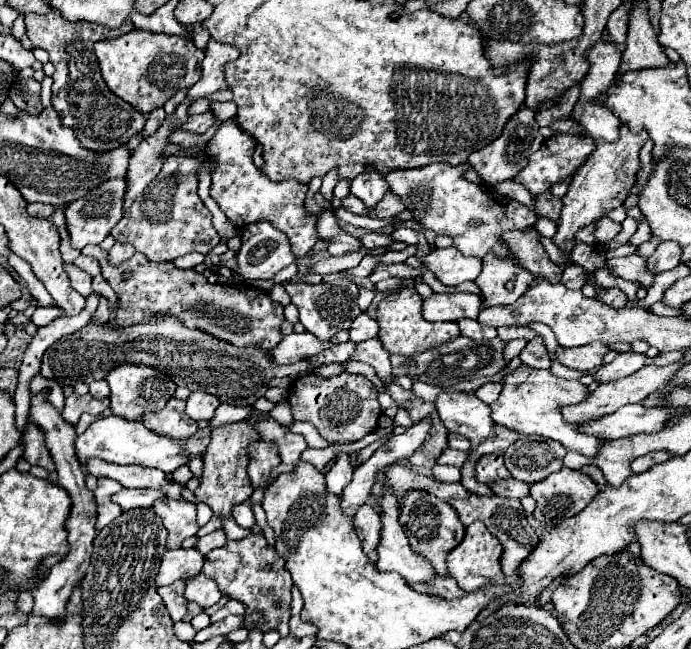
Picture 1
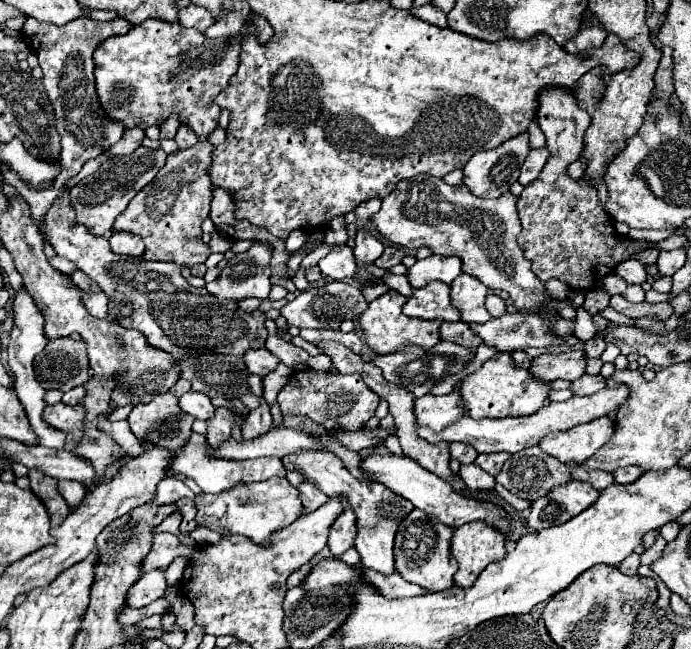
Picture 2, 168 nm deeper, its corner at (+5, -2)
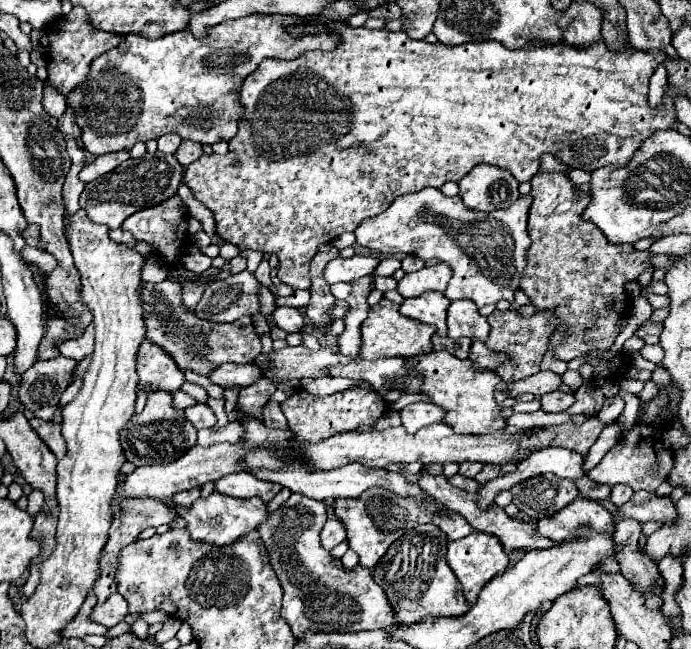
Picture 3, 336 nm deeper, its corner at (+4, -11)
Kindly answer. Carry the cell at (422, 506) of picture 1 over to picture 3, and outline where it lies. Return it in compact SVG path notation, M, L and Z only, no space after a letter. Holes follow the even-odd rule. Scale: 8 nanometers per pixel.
M433 523L417 525L415 529L409 529L397 543L391 545L385 559L377 563L373 569L373 579L379 583L391 605L395 607L395 623L417 623L425 615L431 617L457 617L463 615L469 609L469 603L463 597L461 583L457 581L457 575L453 575L453 569L447 565L447 535Z

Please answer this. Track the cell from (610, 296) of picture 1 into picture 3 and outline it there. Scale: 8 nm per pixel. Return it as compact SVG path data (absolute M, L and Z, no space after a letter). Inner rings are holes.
M647 319L647 321L643 321L643 323L639 325L639 329L635 331L635 335L641 337L645 343L659 343L661 327L663 327L663 323L655 323L655 321Z

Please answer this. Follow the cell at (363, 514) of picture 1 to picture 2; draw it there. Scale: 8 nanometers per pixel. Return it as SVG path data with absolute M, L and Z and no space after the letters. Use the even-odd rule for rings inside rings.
M346 508L336 522L330 526L330 534L328 534L328 546L332 550L332 554L340 556L342 552L346 552L348 548L352 548L356 536L356 516L352 512L352 508Z

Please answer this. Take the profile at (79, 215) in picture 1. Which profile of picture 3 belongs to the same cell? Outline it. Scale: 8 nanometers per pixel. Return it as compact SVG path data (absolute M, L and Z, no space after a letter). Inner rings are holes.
M161 151L145 153L141 159L127 159L117 169L87 183L79 197L79 205L87 211L91 221L103 223L109 229L117 229L129 215L153 207L175 195L181 177L183 167L175 159L175 155L165 155Z

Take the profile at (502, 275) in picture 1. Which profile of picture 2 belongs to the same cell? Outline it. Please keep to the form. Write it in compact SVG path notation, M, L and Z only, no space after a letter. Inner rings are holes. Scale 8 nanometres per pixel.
M460 274L452 282L450 298L452 298L452 304L456 306L456 310L460 310L462 322L472 324L472 322L488 322L490 320L490 314L484 306L486 294L488 294L488 288L468 274Z

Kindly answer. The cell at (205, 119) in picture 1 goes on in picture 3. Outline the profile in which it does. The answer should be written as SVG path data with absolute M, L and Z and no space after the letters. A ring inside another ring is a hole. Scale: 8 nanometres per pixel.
M181 141L179 149L177 149L177 153L175 153L177 161L179 161L183 167L187 167L187 165L193 163L193 161L197 161L201 155L203 155L201 143L195 143L195 141Z

